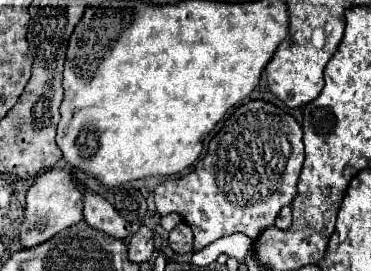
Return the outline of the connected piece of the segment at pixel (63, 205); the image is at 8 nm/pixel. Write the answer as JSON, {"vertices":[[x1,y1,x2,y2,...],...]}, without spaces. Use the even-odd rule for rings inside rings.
{"vertices":[[52,168,40,174,26,194,26,208,20,220,20,244,22,248,34,248,80,220,82,220,82,192,74,186,74,174,68,170]]}

